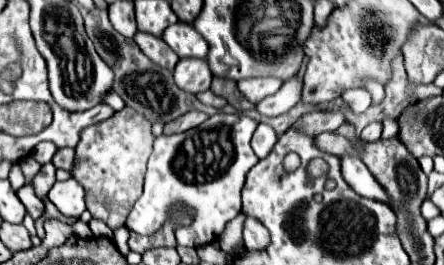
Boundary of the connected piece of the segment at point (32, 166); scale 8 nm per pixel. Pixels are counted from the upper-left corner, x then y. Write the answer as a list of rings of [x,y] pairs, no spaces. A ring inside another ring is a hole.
[[[32,155],[24,157],[22,161],[18,161],[18,165],[22,167],[22,173],[24,173],[24,177],[26,177],[26,183],[30,183],[30,181],[36,177],[36,173],[40,171],[40,167],[42,167]]]

